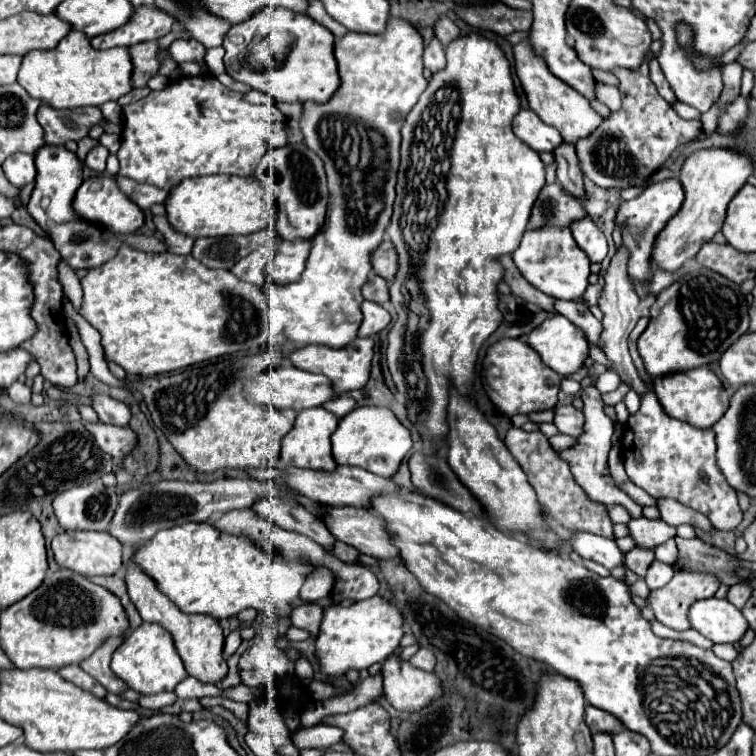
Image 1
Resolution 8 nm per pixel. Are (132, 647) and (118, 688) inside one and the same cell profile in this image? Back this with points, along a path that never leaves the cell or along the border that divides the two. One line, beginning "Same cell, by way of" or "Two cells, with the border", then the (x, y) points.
Two cells, with the border (124, 638), (123, 643), (113, 652), (110, 667), (121, 680), (124, 680), (129, 685), (130, 689)

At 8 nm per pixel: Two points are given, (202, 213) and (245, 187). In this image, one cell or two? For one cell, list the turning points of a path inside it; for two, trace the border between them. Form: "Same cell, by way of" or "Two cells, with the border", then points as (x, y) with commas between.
Same cell, by way of (221, 201)

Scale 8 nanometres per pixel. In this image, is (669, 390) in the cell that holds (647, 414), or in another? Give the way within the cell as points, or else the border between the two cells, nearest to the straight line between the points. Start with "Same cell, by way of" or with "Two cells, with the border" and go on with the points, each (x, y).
Two cells, with the border (651, 390), (657, 395), (663, 410), (669, 416), (701, 430), (713, 429)

